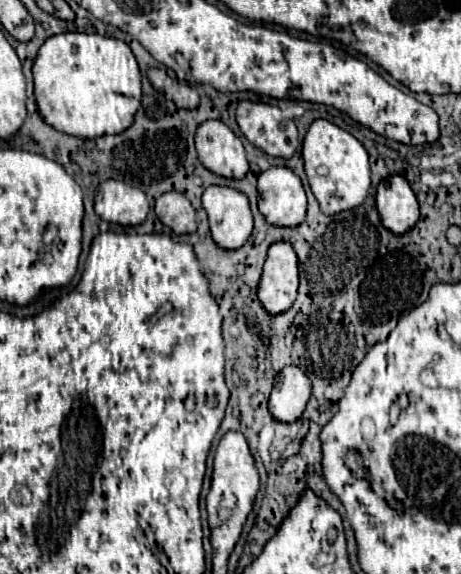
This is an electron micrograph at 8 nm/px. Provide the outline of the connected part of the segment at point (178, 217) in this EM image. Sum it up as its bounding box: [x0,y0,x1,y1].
[155,191,197,233]

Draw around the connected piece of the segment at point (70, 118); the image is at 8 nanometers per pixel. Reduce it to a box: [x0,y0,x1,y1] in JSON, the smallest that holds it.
[33,31,141,139]

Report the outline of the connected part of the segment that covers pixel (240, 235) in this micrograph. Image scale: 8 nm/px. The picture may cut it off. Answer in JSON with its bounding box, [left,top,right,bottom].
[203,185,253,247]

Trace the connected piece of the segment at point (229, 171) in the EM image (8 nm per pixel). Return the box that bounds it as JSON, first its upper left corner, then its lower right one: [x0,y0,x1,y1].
[195,121,249,179]

